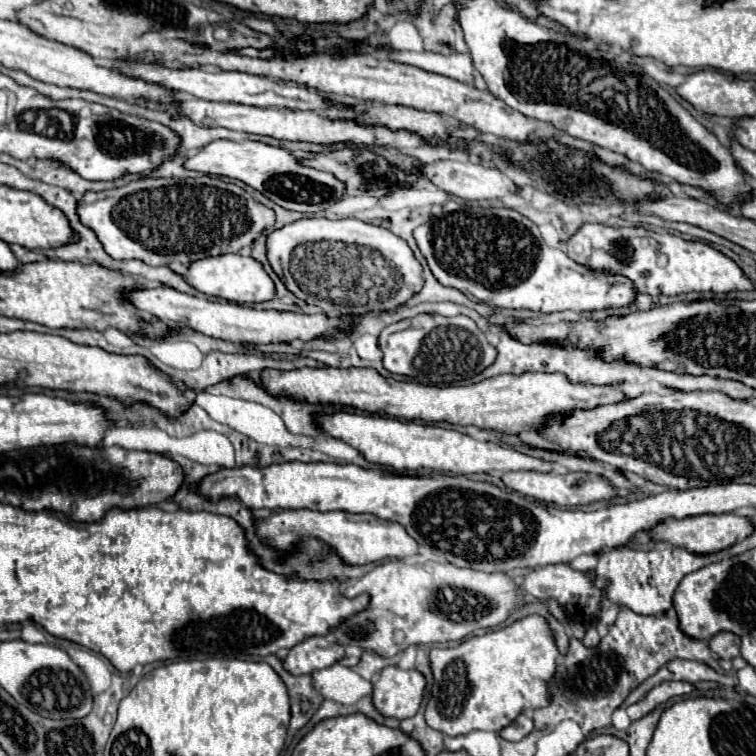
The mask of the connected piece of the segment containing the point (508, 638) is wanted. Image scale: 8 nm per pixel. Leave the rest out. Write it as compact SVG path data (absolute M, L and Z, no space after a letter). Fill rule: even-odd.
M529 615L505 629L465 639L451 649L433 647L429 661L435 683L425 709L427 725L451 737L467 735L473 729L499 733L521 711L549 703L547 681L555 673L557 657L559 651L547 621L539 615Z

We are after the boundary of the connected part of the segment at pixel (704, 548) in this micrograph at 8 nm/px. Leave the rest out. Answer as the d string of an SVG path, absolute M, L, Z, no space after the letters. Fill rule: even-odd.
M723 513L723 515L695 515L685 519L665 519L655 529L649 531L653 541L665 541L673 543L677 547L683 547L693 553L713 553L721 551L725 547L731 547L733 543L739 543L747 539L753 533L753 523L749 523L749 517L741 517L735 513Z

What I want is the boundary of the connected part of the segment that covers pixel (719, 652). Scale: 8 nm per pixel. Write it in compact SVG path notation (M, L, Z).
M721 631L721 633L713 635L713 639L709 639L711 651L721 659L737 657L739 655L739 643L741 643L741 639L729 631Z

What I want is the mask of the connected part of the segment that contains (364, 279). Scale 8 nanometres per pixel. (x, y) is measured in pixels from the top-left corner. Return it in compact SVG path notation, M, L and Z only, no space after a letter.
M325 217L299 219L291 225L285 225L279 231L273 231L267 237L269 251L275 251L281 261L281 279L287 289L299 299L323 307L327 315L363 315L377 309L395 309L421 291L423 267L415 259L413 251L407 247L407 241L393 235L389 229L371 225L359 219L339 219L329 221Z

